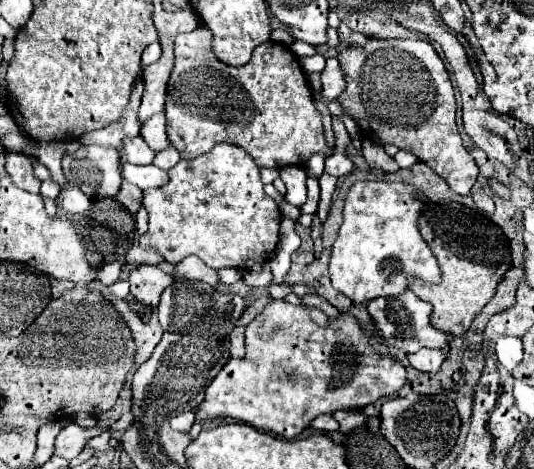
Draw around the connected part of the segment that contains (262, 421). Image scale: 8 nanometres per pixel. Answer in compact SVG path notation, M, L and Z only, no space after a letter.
M271 299L245 331L245 357L229 359L227 365L217 373L205 391L197 419L205 421L215 417L233 417L257 429L293 439L317 415L335 413L337 409L361 409L369 403L375 403L377 399L399 391L407 383L407 369L391 355L375 351L373 339L373 335L361 329L351 311L329 317L327 327L321 327L311 319L309 307L291 305L283 299Z

